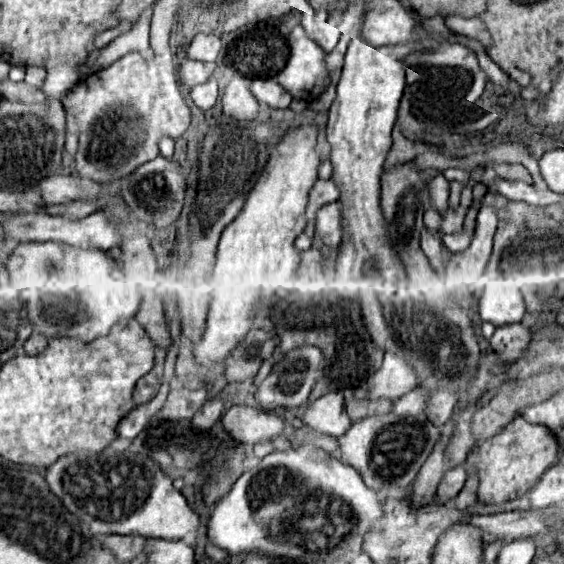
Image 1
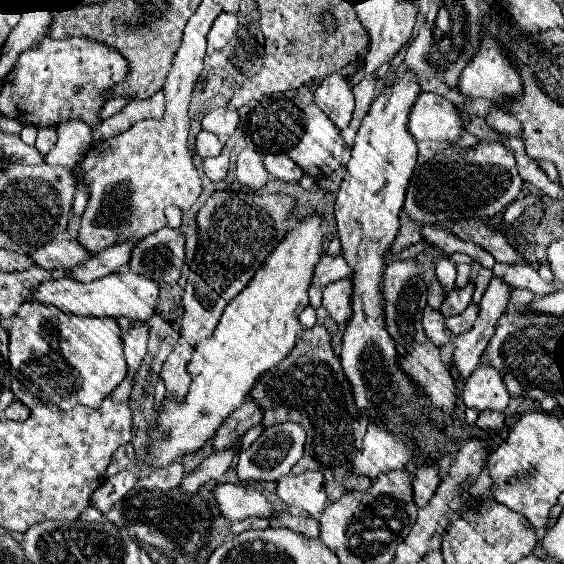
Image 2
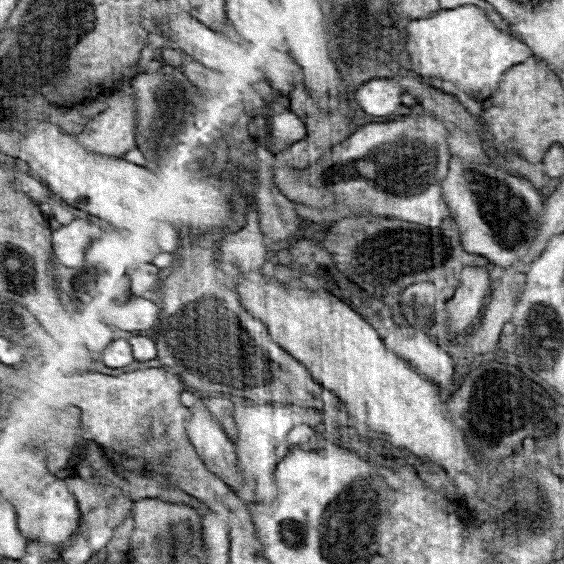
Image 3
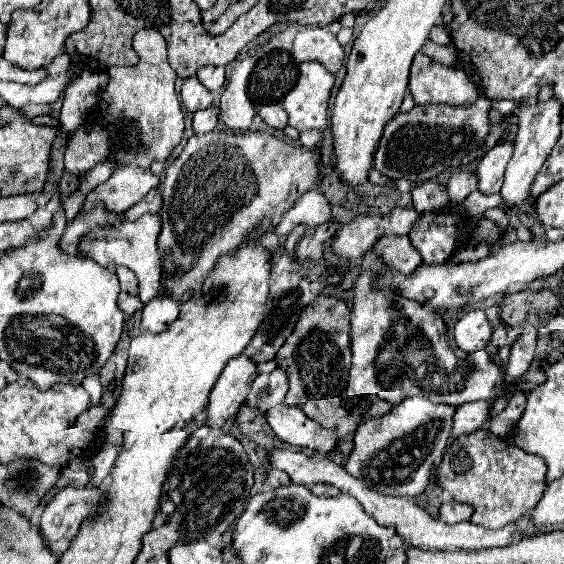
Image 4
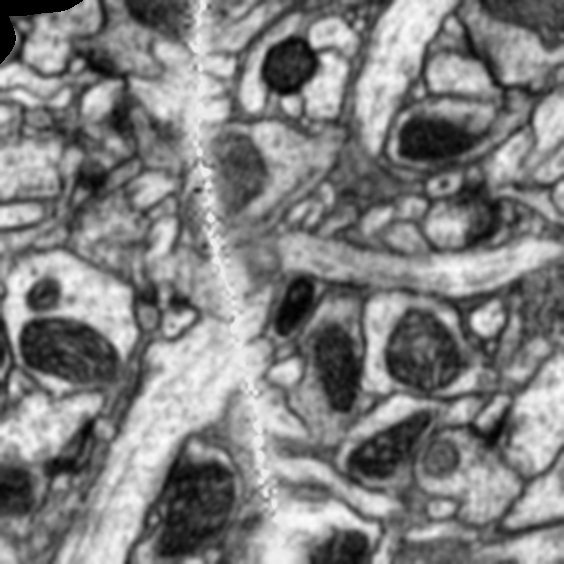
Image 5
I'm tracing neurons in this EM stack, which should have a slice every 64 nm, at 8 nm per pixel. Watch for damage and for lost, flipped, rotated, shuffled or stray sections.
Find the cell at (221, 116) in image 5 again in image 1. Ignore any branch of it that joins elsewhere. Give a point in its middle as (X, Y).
(206, 96)

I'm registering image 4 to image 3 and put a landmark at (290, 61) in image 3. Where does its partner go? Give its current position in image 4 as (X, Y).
(501, 245)

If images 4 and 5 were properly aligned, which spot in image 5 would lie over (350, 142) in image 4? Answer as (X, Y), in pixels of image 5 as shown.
(364, 131)

